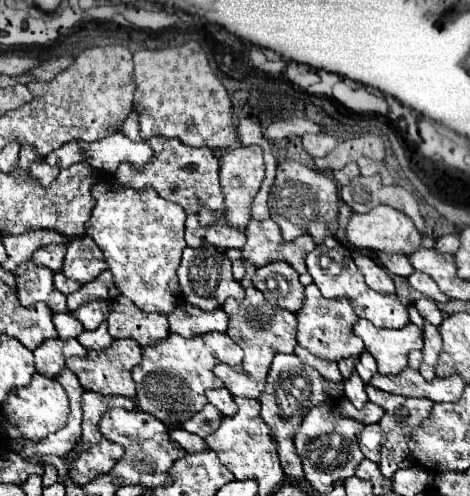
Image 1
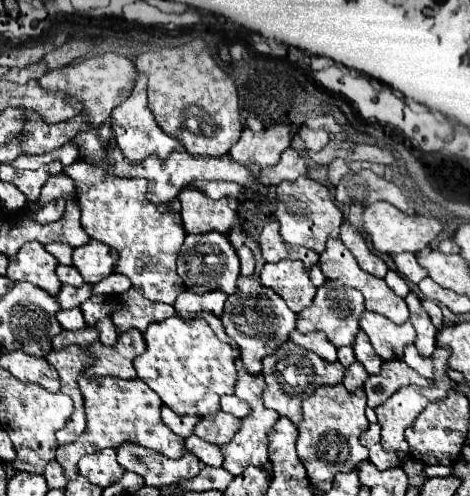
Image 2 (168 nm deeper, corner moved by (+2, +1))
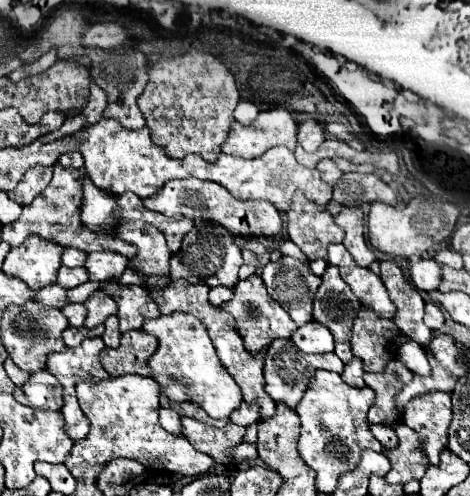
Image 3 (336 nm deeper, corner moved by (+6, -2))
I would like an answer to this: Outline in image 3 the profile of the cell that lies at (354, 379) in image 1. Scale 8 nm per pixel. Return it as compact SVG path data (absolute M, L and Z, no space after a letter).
M352 358L350 364L346 364L346 368L344 368L344 372L342 372L344 382L346 382L348 386L362 388L362 386L364 386L362 376L364 376L364 370L362 370L362 362L360 362L360 358Z

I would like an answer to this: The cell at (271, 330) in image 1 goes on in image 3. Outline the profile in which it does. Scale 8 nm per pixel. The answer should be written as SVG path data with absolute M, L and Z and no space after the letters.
M252 274L250 278L236 282L234 296L232 296L230 302L224 302L224 310L234 316L238 334L242 336L244 348L250 354L258 354L258 352L266 350L278 338L290 338L292 332L298 328L296 322L292 322L290 314L276 300L272 300L268 296L266 286L264 286L264 282L258 274Z

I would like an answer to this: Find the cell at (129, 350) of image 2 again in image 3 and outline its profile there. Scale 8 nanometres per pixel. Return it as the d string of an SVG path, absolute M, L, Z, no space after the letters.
M130 330L122 334L120 346L116 350L104 348L100 352L100 360L110 376L120 376L126 372L150 376L152 372L146 366L146 358L154 354L156 348L158 342L154 336L146 334L144 330Z

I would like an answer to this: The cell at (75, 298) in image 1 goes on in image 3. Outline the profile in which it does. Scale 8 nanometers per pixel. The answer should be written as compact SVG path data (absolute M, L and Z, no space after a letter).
M52 284L52 286L46 286L42 288L40 292L36 292L34 300L38 302L44 302L48 306L54 306L54 308L64 308L66 304L70 304L68 300L68 294L66 294L66 288L58 286L58 284Z

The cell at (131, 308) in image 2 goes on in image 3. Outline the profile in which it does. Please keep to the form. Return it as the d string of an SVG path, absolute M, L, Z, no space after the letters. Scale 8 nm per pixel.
M108 282L102 286L106 294L110 294L118 306L118 320L120 320L120 332L128 330L140 330L146 318L158 318L160 310L152 296L144 292L142 286L122 286L116 282Z

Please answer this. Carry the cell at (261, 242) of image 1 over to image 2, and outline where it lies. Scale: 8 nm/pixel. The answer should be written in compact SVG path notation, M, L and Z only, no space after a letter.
M270 221L264 225L258 243L268 263L276 263L282 259L300 259L306 267L312 267L318 263L318 255L314 251L308 251L306 247L292 247L282 239L278 221Z

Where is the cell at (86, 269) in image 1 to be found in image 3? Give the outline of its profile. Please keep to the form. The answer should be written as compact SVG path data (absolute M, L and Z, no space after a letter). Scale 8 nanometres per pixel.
M90 252L84 268L88 270L88 276L92 282L94 280L102 282L114 276L120 276L126 270L126 264L128 264L128 258L124 258L118 252Z

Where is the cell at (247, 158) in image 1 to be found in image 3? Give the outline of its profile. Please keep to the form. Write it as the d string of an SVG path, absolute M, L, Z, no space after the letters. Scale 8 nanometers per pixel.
M272 108L260 112L250 126L242 126L234 122L228 140L222 144L222 152L250 160L250 158L258 158L266 150L280 144L294 150L296 130L298 126L288 110Z

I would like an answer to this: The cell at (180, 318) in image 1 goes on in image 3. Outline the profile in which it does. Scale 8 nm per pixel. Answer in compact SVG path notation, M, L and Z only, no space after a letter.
M216 286L210 288L210 304L220 308L224 302L228 302L232 298L232 288L224 288L224 286Z

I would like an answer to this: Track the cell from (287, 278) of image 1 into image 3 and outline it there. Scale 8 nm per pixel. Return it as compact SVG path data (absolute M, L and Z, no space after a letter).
M283 256L277 261L264 266L262 280L268 294L298 326L304 326L312 320L312 300L320 286L320 278L312 274L308 262L303 263L290 256Z

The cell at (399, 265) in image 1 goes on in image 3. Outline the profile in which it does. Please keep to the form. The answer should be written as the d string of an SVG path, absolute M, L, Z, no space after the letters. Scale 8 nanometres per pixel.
M416 260L408 264L410 280L418 290L436 290L440 284L440 266L434 260Z

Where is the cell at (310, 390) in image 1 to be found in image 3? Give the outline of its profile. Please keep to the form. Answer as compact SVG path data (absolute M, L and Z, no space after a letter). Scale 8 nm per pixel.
M276 340L268 346L264 354L264 378L266 378L264 390L274 402L284 402L286 406L290 406L290 410L294 410L300 398L304 396L304 390L308 388L308 382L312 380L312 374L316 370L330 370L342 374L344 364L336 354L304 354L296 350L292 340Z

